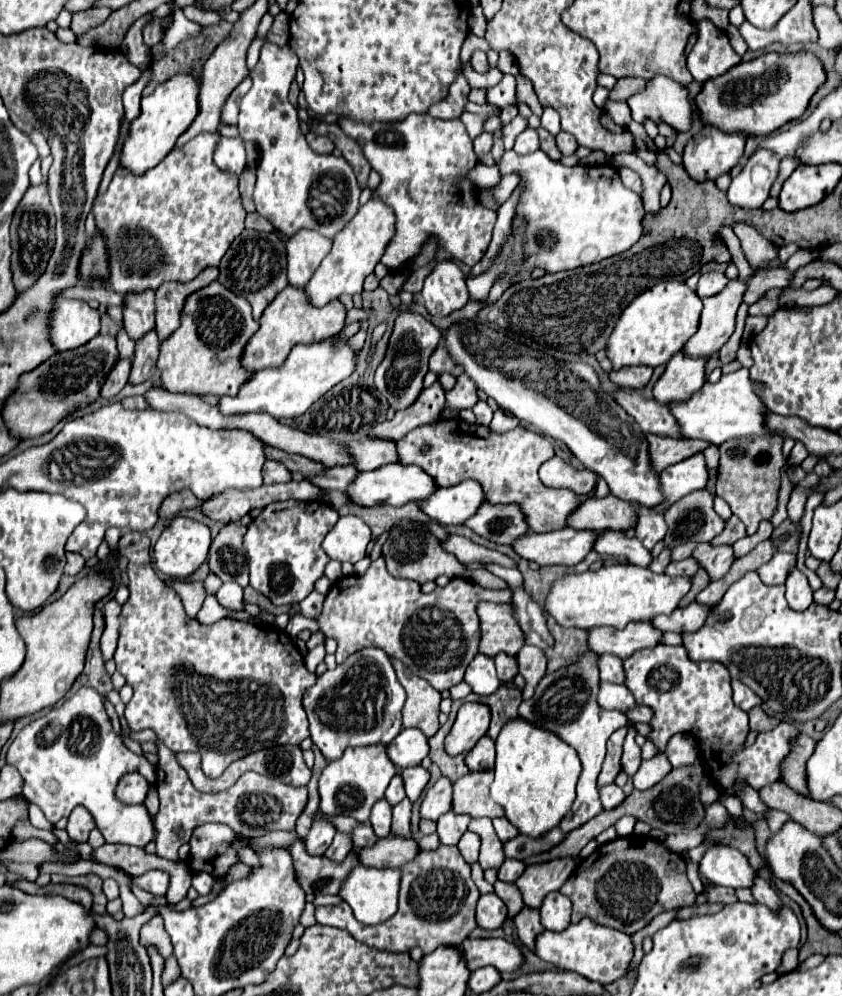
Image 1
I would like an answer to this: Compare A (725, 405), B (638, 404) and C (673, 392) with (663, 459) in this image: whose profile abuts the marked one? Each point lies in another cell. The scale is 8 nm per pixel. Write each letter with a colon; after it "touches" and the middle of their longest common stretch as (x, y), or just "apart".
A: touches (698, 439)
B: touches (664, 435)
C: apart

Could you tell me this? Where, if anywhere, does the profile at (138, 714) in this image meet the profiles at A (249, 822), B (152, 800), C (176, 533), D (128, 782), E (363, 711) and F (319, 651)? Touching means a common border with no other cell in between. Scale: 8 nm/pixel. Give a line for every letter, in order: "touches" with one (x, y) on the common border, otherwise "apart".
A: touches (166, 746)
B: apart
C: touches (154, 567)
D: apart
E: touches (303, 706)
F: touches (307, 667)

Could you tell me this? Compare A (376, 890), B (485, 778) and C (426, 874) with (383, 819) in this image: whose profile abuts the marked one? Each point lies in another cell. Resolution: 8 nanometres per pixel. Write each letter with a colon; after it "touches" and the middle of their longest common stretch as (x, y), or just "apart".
A: apart
B: apart
C: apart

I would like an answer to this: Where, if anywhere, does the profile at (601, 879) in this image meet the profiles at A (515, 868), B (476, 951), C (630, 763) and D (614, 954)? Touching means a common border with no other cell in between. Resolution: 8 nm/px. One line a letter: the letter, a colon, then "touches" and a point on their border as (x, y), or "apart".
A: apart
B: apart
C: apart
D: touches (602, 924)

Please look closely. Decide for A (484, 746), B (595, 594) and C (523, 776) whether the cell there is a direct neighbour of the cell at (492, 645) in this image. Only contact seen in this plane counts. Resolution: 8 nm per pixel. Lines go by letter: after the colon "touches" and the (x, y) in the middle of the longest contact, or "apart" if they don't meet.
A: apart
B: apart
C: apart

